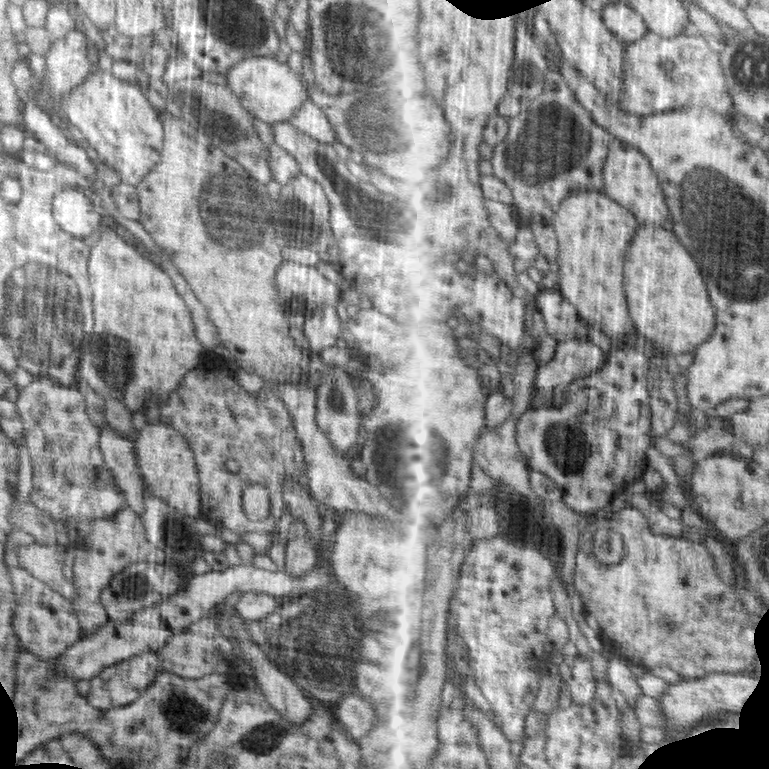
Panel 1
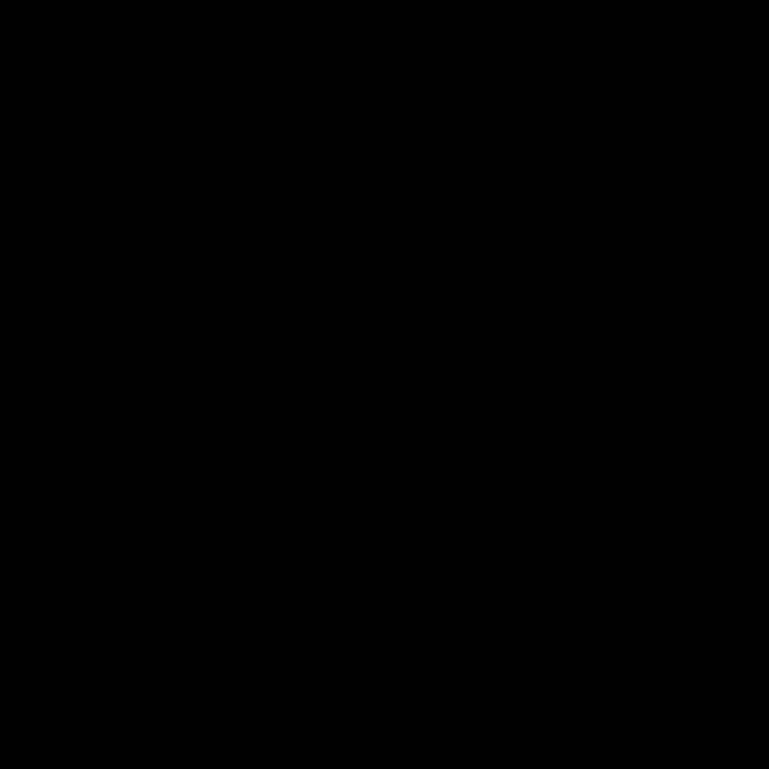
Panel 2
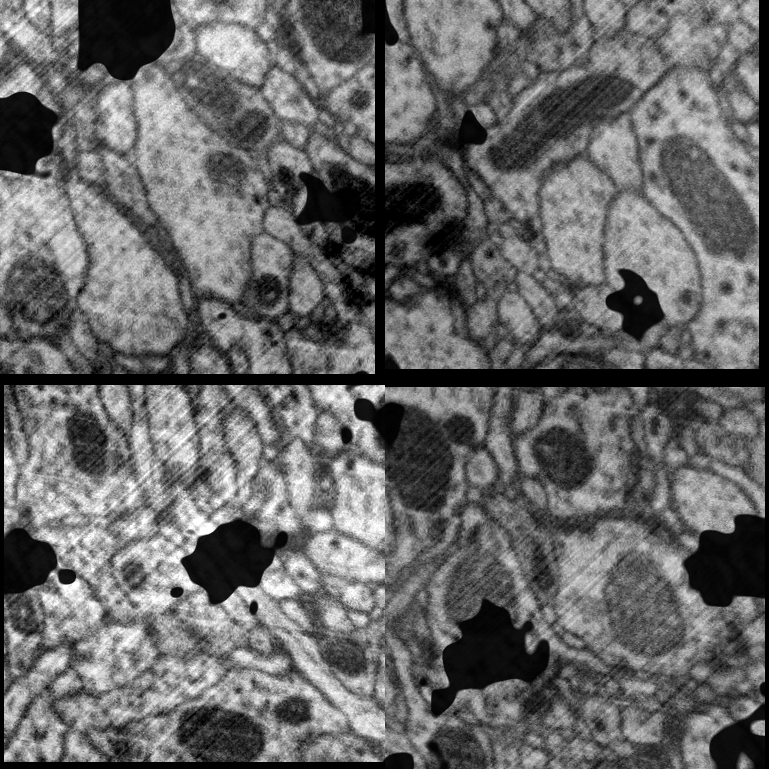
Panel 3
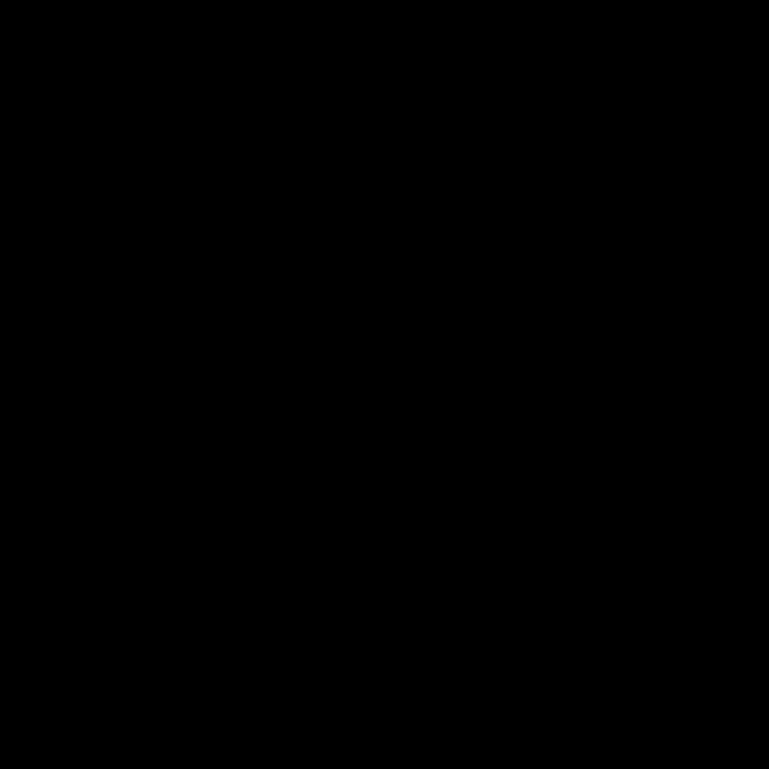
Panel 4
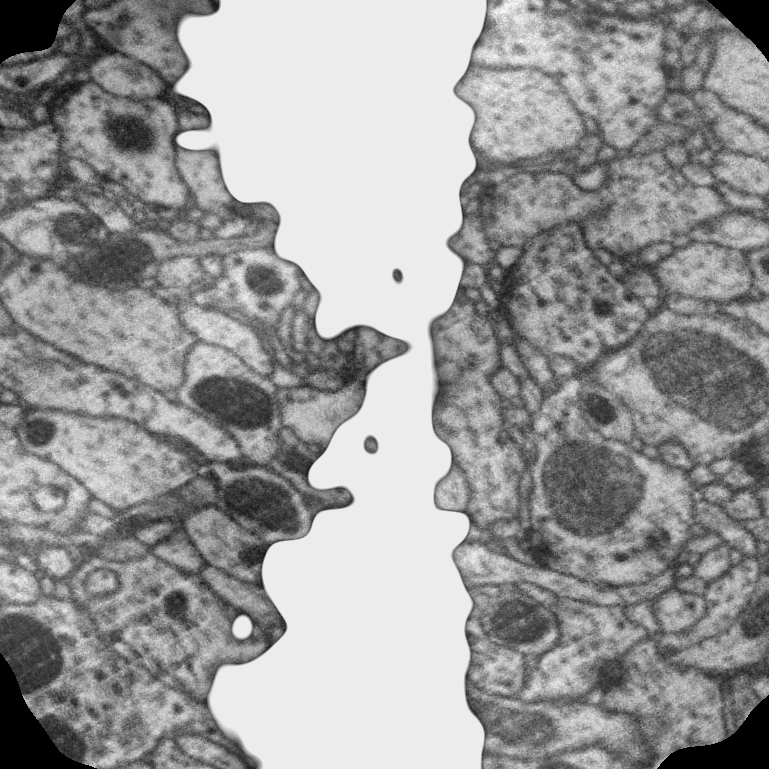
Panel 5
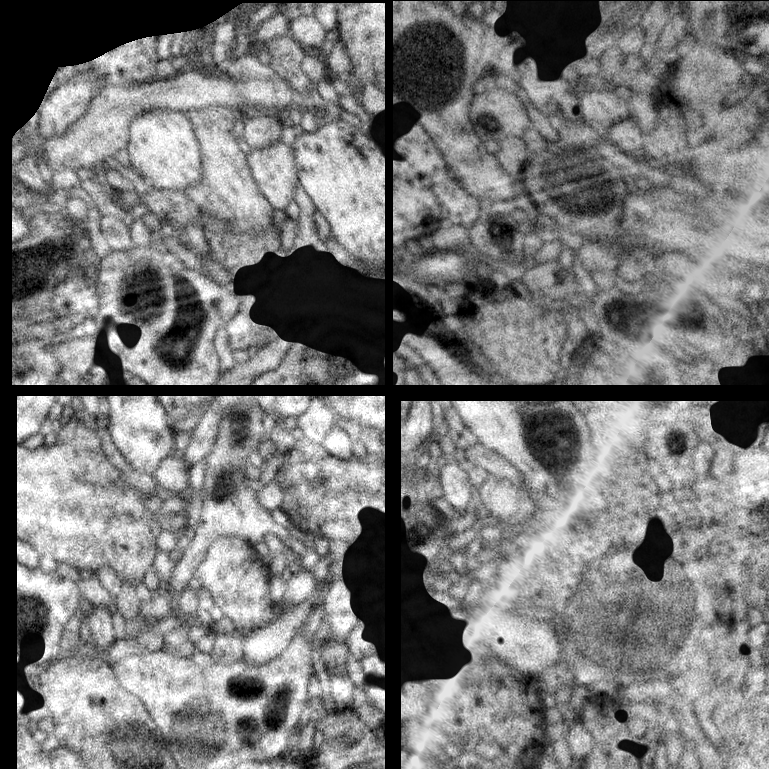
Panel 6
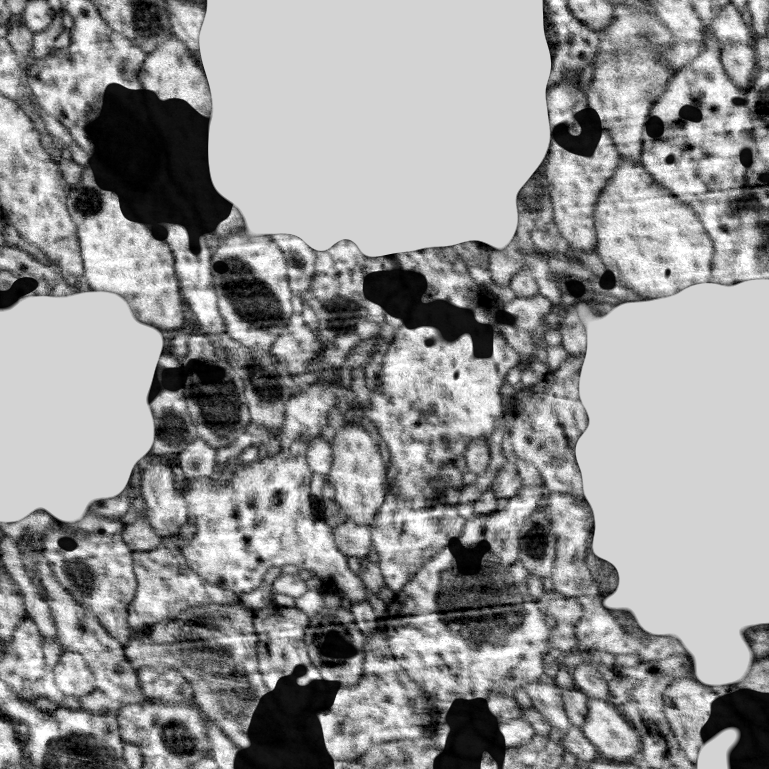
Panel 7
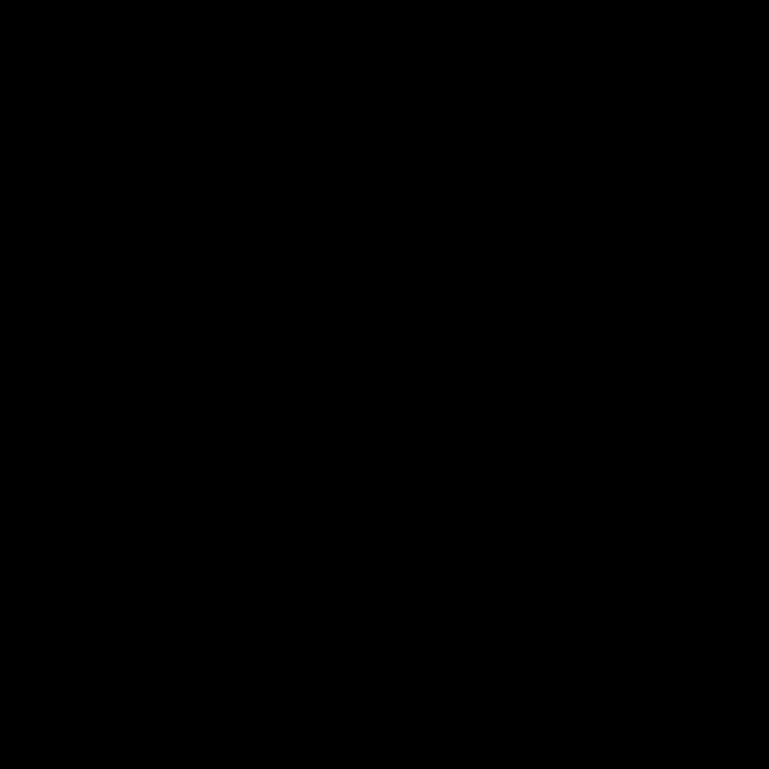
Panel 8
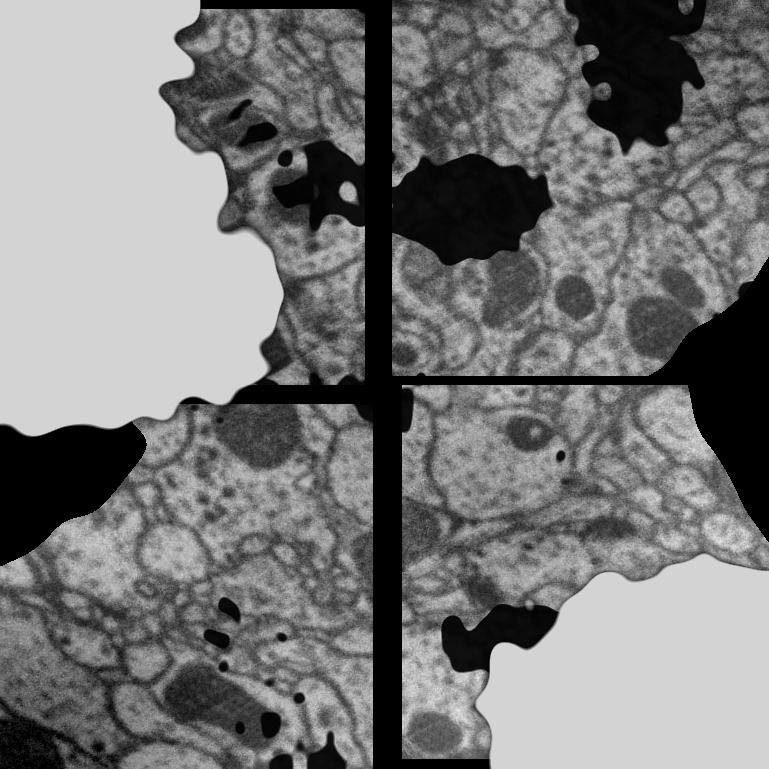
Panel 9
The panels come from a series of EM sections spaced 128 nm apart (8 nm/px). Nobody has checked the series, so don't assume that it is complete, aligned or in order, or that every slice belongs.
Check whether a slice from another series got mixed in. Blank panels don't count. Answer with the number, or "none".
6

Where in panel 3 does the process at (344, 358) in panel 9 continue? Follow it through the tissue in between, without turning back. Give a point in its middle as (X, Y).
(154, 574)

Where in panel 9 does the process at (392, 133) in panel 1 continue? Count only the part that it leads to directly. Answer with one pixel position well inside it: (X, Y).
(173, 553)

